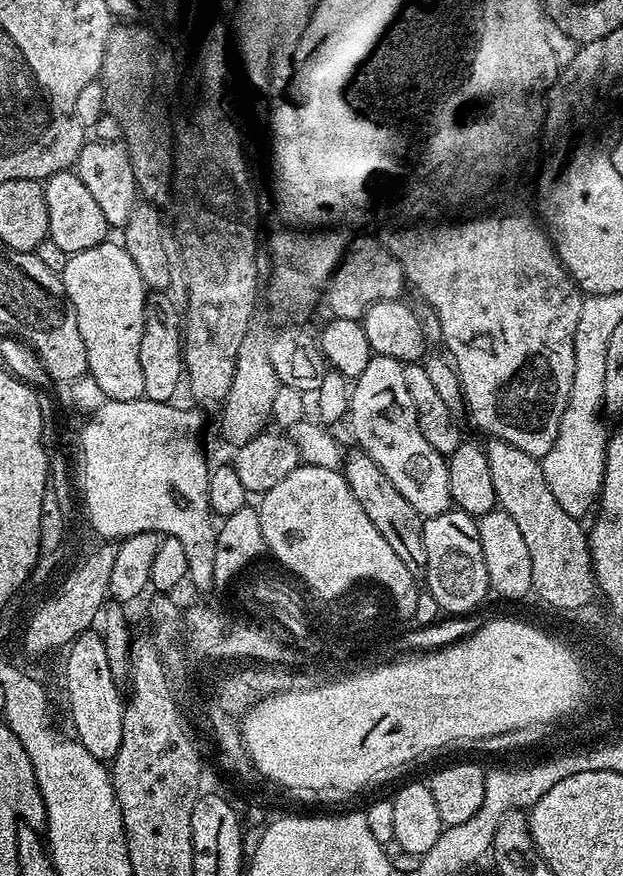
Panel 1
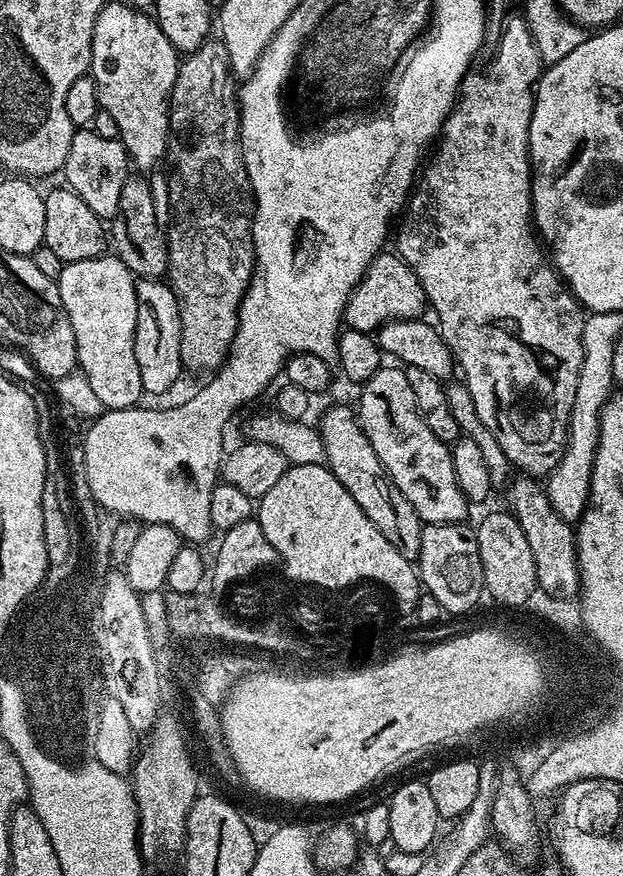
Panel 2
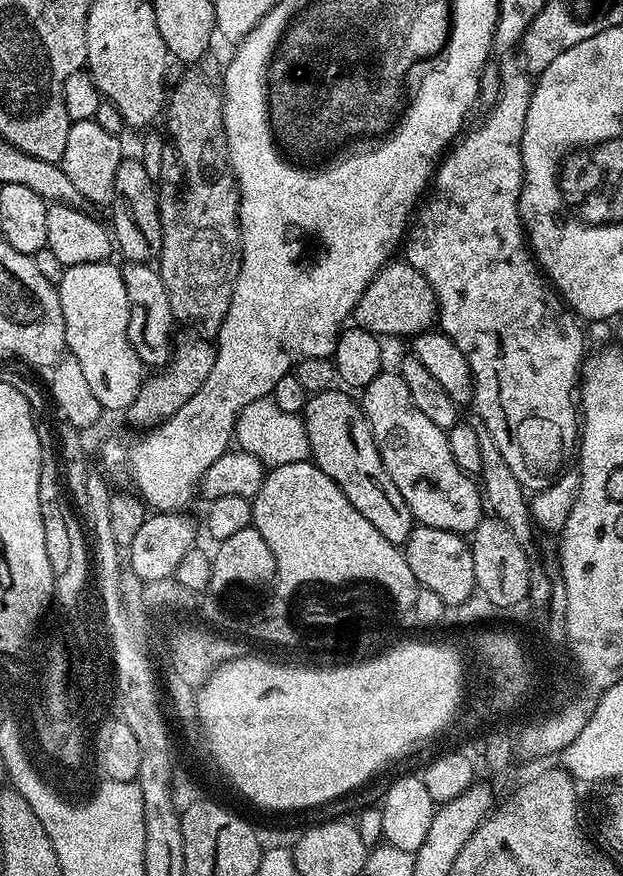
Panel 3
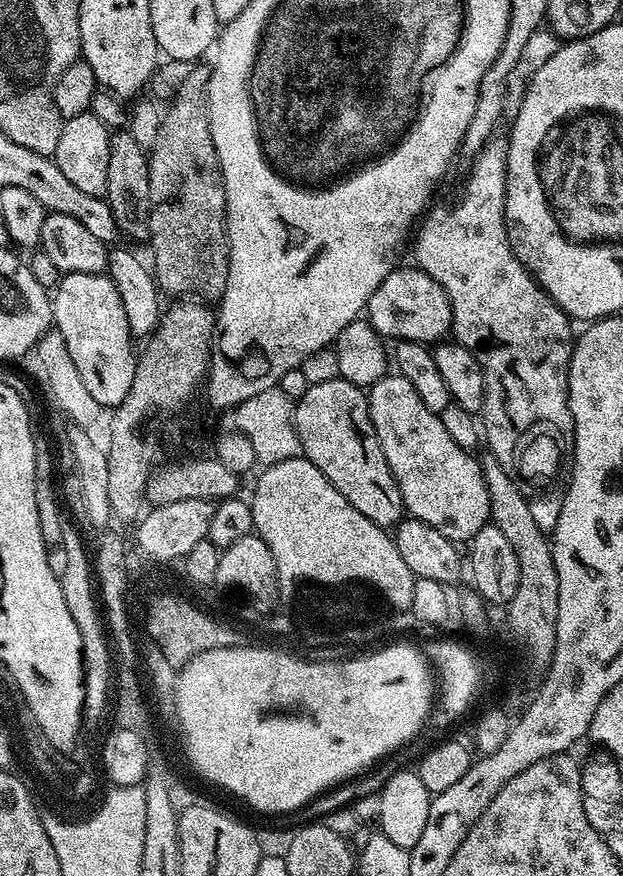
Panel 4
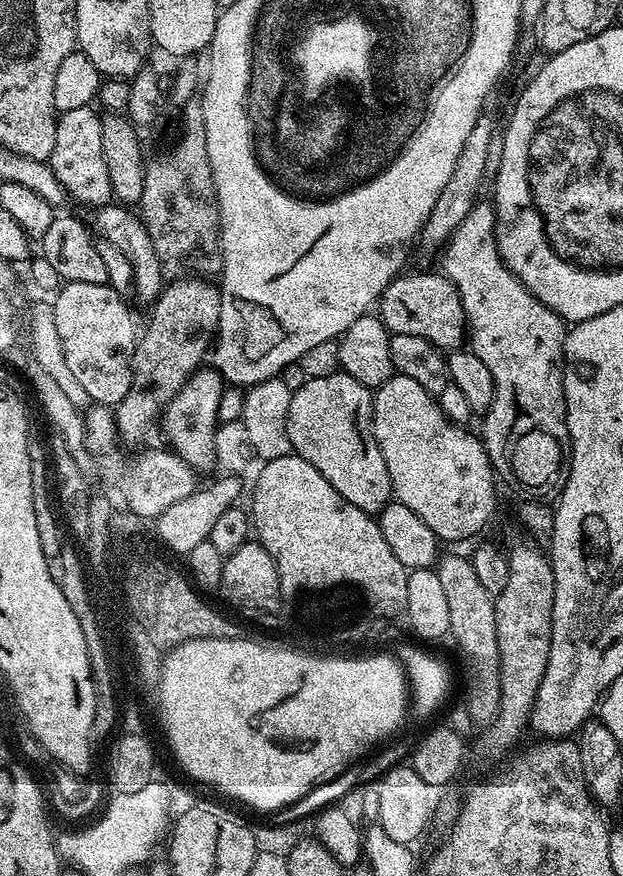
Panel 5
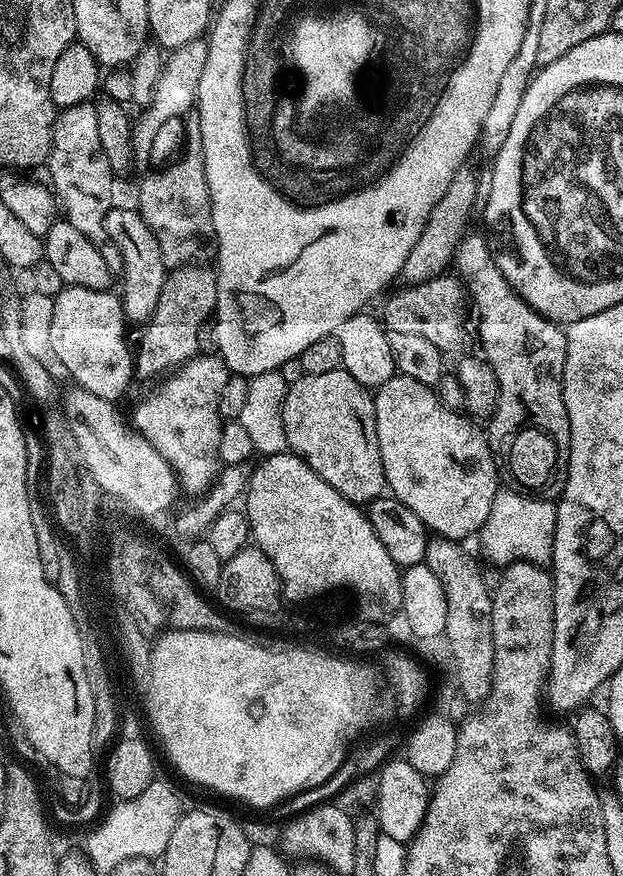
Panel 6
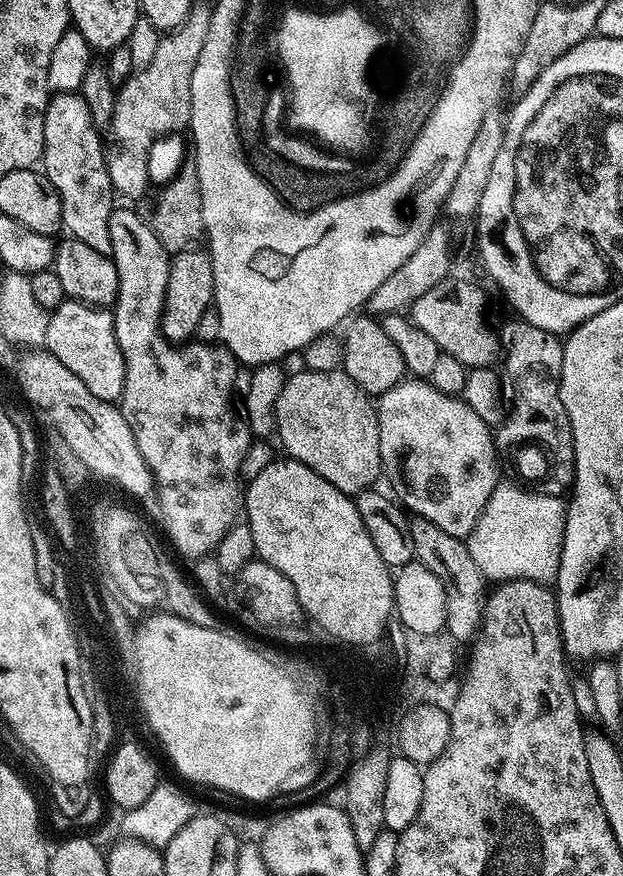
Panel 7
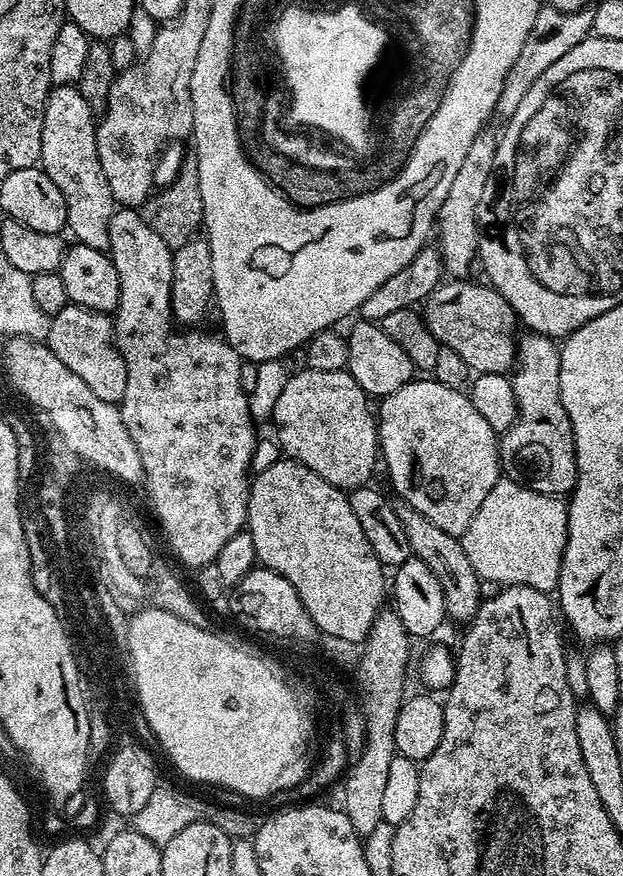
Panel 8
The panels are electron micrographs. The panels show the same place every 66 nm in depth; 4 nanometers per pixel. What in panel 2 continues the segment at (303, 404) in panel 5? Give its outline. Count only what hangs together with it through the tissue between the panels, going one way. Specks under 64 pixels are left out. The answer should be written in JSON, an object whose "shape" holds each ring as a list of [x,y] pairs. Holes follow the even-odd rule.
{"shape":[[[328,408],[318,422],[318,429],[325,448],[326,466],[332,471],[334,478],[338,478],[342,486],[346,486],[350,498],[354,498],[354,502],[362,506],[362,514],[366,514],[366,518],[370,518],[370,522],[378,526],[382,538],[386,538],[386,542],[390,542],[390,546],[394,546],[394,550],[398,550],[402,558],[419,561],[424,524],[414,506],[406,502],[406,494],[402,494],[402,490],[394,486],[378,454],[374,454],[374,446],[370,446],[357,413],[348,408]]]}

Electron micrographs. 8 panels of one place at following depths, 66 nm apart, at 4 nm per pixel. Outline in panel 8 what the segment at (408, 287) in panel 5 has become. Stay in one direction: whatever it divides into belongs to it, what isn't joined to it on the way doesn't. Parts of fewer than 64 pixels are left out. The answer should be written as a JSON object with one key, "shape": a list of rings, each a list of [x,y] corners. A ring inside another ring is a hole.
{"shape":[[[448,278],[428,295],[422,305],[424,325],[434,334],[441,346],[455,350],[462,362],[473,373],[502,372],[507,373],[516,362],[517,337],[512,337],[512,331],[518,328],[518,317],[511,306],[502,298],[502,294],[487,283],[471,284],[468,278]]]}

